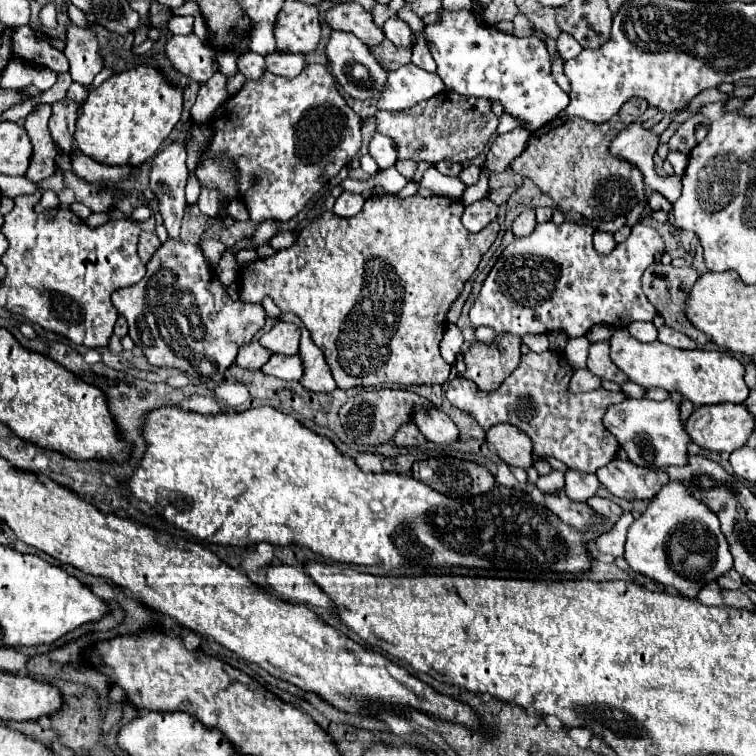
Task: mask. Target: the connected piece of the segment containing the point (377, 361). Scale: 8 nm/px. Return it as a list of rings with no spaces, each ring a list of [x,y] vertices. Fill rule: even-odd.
[[[374,194],[352,218],[340,218],[326,210],[302,228],[290,248],[278,250],[270,258],[258,258],[246,264],[246,270],[240,268],[242,300],[262,302],[264,296],[270,296],[282,312],[294,312],[310,332],[312,342],[324,352],[342,390],[380,384],[444,384],[450,364],[440,356],[438,344],[446,330],[446,314],[500,234],[496,219],[478,233],[468,232],[460,222],[462,212],[462,200],[436,194],[428,198]]]

